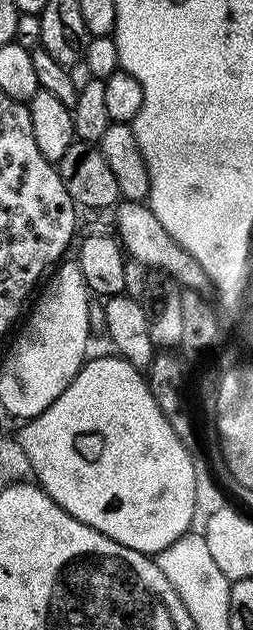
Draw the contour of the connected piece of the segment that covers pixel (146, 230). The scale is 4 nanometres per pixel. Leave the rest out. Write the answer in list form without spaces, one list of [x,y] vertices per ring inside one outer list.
[[[121,199],[117,201],[111,214],[113,214],[114,223],[117,224],[115,237],[130,262],[136,262],[149,271],[162,269],[173,280],[170,282],[182,290],[190,289],[203,294],[210,292],[211,286],[207,271],[203,271],[203,267],[199,267],[199,263],[192,258],[189,251],[183,251],[183,247],[179,247],[179,243],[175,243],[175,239],[171,239],[167,227],[163,227],[163,223],[159,223],[159,219],[155,219],[155,211],[151,211],[145,201]]]

